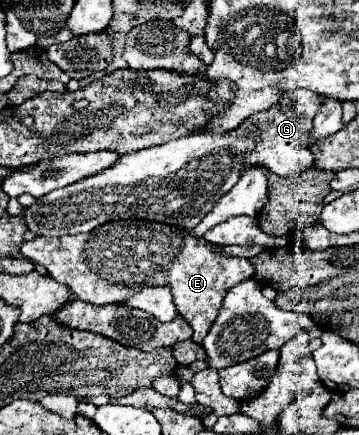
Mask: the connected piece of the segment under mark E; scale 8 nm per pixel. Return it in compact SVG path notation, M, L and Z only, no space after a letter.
M111 221L91 233L35 237L21 245L21 253L43 265L55 281L69 285L77 299L95 305L123 303L143 287L167 285L179 315L185 317L195 331L195 343L201 343L215 323L227 289L255 275L255 267L249 259L225 255L203 237L159 221Z

